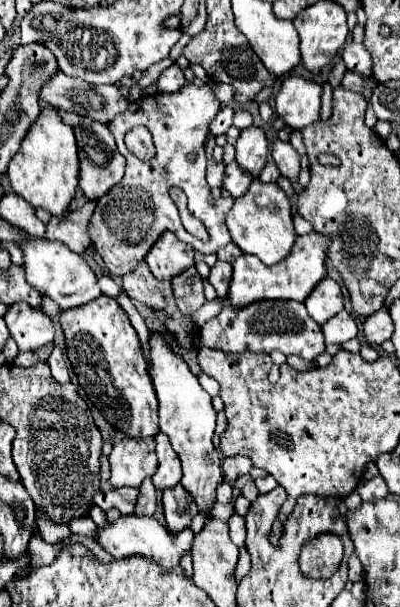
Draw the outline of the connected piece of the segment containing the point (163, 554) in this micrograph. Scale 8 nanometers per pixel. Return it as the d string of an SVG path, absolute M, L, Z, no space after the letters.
M121 515L117 521L109 523L105 529L99 529L101 547L109 551L115 559L125 559L129 555L145 555L147 559L153 559L153 563L159 563L161 571L171 571L171 567L179 567L181 557L191 551L193 539L195 539L195 533L191 529L185 529L173 535L157 519L137 517L137 515Z

